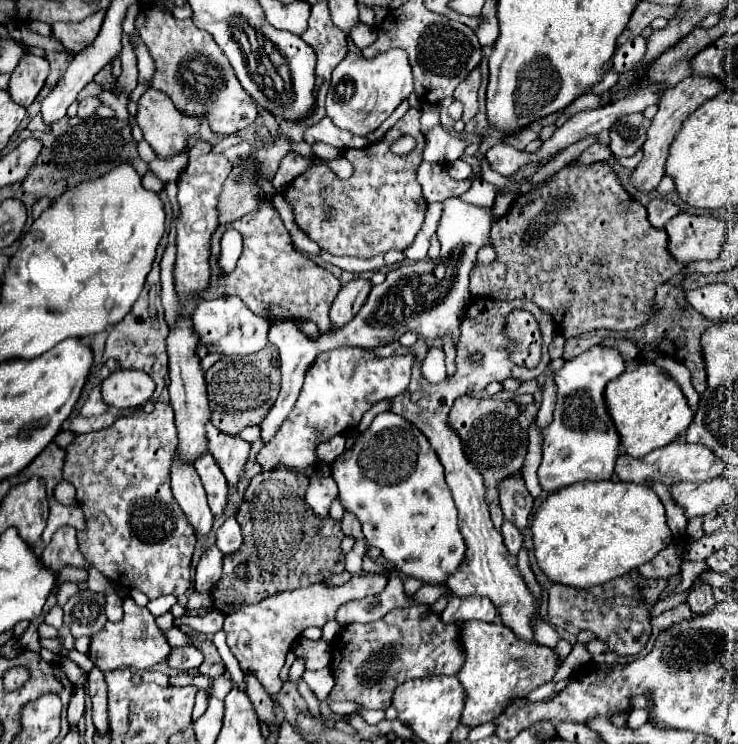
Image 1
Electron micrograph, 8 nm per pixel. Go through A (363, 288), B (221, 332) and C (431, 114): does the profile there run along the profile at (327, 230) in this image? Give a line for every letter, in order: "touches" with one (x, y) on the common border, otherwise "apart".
A: apart
B: apart
C: touches (419, 122)

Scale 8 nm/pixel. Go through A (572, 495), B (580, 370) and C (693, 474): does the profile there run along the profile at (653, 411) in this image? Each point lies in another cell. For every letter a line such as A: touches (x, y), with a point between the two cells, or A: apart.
A: apart
B: touches (608, 412)
C: touches (649, 451)

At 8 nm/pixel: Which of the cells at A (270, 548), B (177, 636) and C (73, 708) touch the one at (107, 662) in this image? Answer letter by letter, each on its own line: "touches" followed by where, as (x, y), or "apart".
A: apart
B: touches (166, 639)
C: apart

